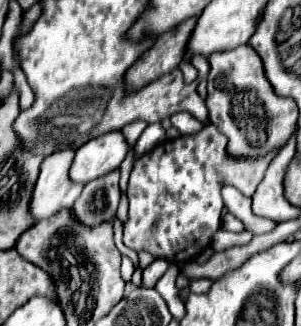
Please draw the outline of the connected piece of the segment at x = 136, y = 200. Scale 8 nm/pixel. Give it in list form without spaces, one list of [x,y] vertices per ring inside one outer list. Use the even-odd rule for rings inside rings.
[[[205,126],[201,132],[191,136],[179,136],[177,140],[167,140],[139,158],[131,170],[129,178],[129,220],[123,228],[123,242],[133,250],[147,250],[155,258],[163,258],[169,262],[187,262],[195,260],[201,248],[209,246],[213,234],[221,228],[221,184],[238,184],[240,191],[245,190],[252,197],[257,184],[263,180],[269,162],[277,152],[265,154],[263,158],[241,158],[229,156],[227,138],[213,126]]]

